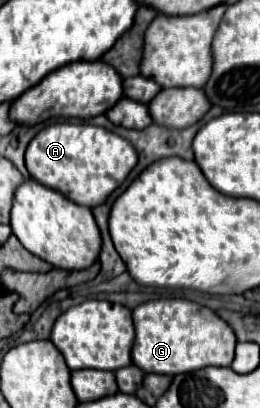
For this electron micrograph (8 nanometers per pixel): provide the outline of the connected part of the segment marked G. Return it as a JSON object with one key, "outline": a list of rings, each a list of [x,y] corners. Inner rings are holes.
{"outline":[[[164,298],[140,304],[132,312],[136,338],[132,344],[132,364],[144,372],[182,374],[206,366],[230,366],[236,348],[232,328],[210,308],[182,298]]]}

